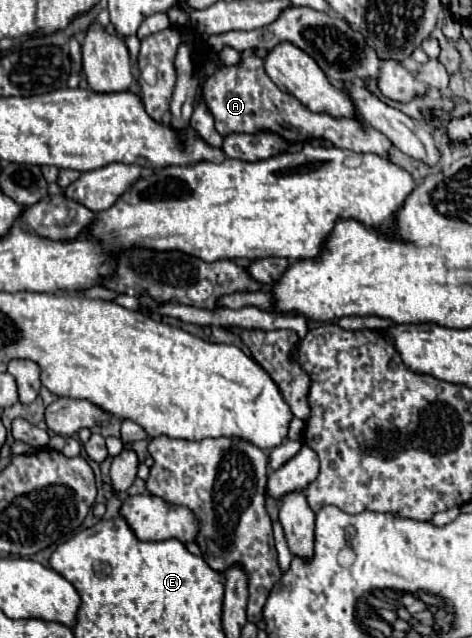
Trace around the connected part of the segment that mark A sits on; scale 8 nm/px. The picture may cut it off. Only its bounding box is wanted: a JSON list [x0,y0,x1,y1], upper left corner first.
[202,49,390,155]

